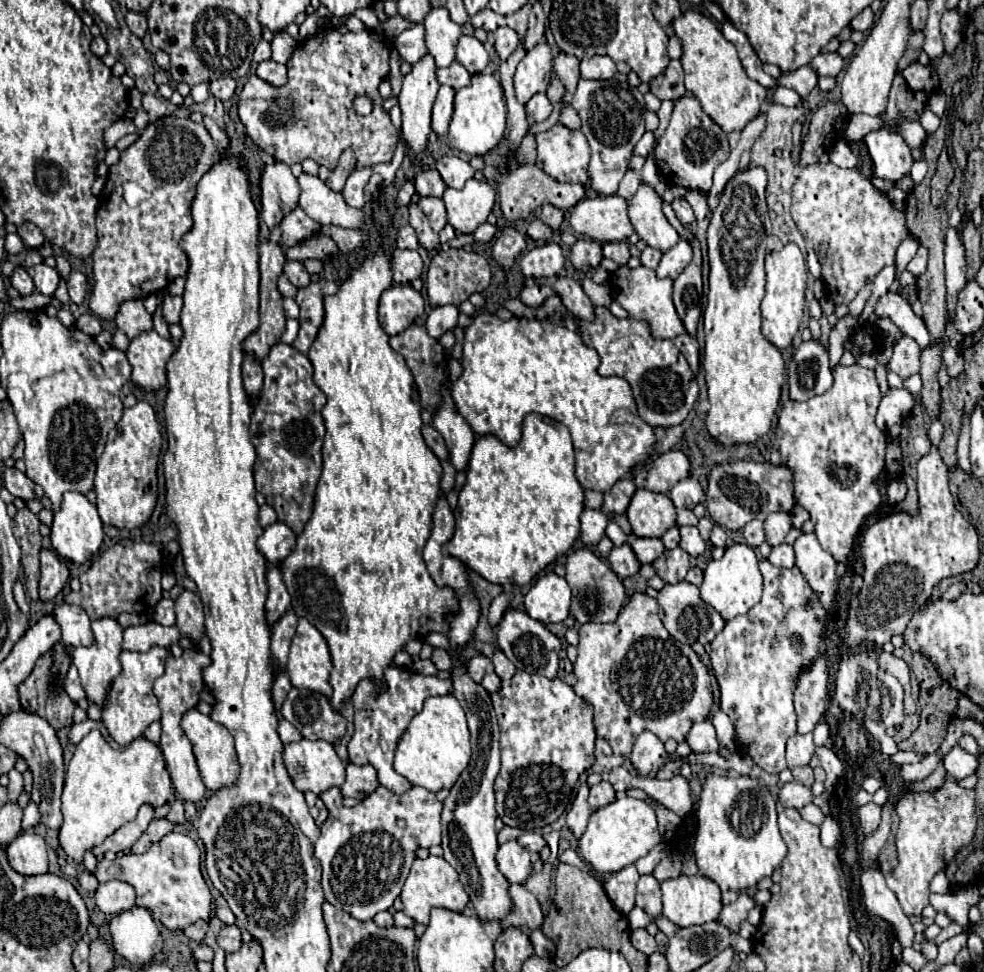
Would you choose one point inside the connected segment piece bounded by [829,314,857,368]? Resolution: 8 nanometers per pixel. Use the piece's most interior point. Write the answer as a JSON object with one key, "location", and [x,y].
{"location":[839,334]}

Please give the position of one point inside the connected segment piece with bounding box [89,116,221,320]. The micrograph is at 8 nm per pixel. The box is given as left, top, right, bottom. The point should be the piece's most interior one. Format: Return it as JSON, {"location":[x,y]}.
{"location":[144,209]}

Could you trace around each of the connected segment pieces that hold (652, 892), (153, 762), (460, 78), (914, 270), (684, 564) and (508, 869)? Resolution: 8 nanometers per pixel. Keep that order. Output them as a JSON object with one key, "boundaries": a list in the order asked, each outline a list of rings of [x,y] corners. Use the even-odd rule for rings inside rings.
{"boundaries":[[[[641,876],[637,884],[637,906],[641,906],[649,916],[661,916],[661,888],[655,876]]],[[[91,730],[77,744],[77,750],[67,766],[59,844],[67,858],[83,862],[85,852],[99,846],[119,826],[133,820],[141,804],[149,802],[153,808],[157,808],[171,796],[171,776],[167,772],[161,750],[151,740],[141,736],[127,748],[115,750],[107,744],[99,730]]],[[[457,60],[449,66],[449,68],[439,68],[437,70],[437,78],[441,84],[447,84],[455,90],[463,88],[463,86],[469,86],[471,84],[471,74],[467,72],[467,68],[463,64],[459,64]]],[[[919,246],[917,254],[915,254],[913,260],[909,262],[909,272],[911,272],[913,276],[919,276],[919,274],[925,272],[925,268],[927,268],[927,248],[925,248],[925,246]]],[[[679,546],[673,548],[673,550],[665,550],[655,562],[655,572],[667,582],[667,584],[677,584],[681,580],[685,580],[685,574],[691,566],[695,566],[695,558],[693,558],[693,564],[691,564],[691,556],[681,550]]],[[[515,840],[505,842],[499,846],[497,852],[497,864],[501,874],[513,884],[523,884],[529,874],[531,874],[531,860],[529,860],[529,852],[525,848],[521,848]]]]}

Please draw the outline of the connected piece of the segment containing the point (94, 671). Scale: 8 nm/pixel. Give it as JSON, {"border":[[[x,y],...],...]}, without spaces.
{"border":[[[101,618],[101,620],[93,620],[93,634],[95,634],[93,646],[75,648],[71,660],[79,670],[81,686],[87,694],[87,700],[97,704],[99,708],[103,708],[107,704],[109,684],[113,684],[113,680],[121,674],[119,654],[121,654],[121,642],[123,642],[123,628],[119,626],[119,622],[115,618]]]}

